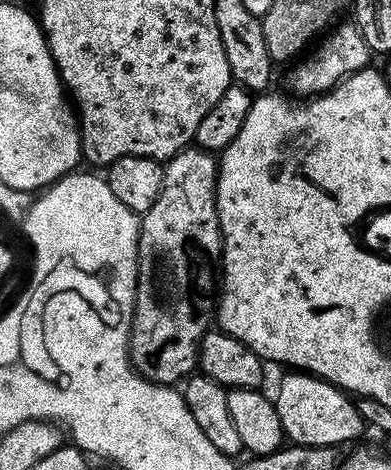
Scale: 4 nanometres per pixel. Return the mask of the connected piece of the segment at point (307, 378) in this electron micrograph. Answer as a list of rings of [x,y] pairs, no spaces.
[[[290,371],[287,374],[278,385],[278,394],[272,397],[287,442],[342,447],[345,441],[354,441],[361,435],[364,422],[359,406],[337,385],[305,371]]]

